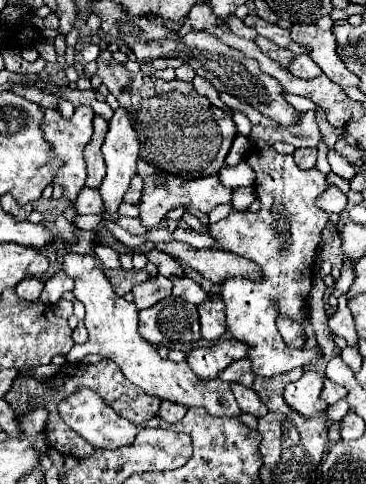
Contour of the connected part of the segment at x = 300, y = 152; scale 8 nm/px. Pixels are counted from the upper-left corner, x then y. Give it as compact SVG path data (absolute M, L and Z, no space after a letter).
M295 149L293 159L301 169L313 169L317 161L317 149Z

